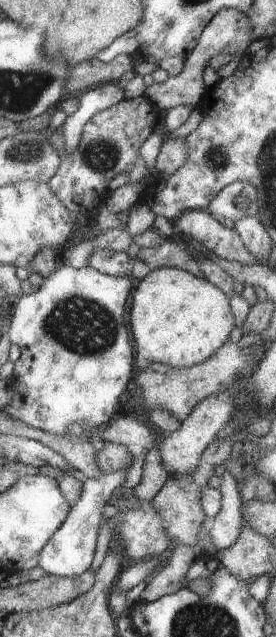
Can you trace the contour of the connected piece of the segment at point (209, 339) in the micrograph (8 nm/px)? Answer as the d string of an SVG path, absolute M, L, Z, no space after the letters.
M175 267L152 269L152 271L141 280L141 284L137 284L136 290L132 292L132 314L130 317L132 318L133 336L136 338L137 364L141 365L141 369L155 363L168 364L173 368L192 367L193 365L204 363L229 341L229 334L231 334L231 330L235 328L235 318L233 318L233 312L231 312L231 308L229 308L229 298L227 298L227 295L220 288L217 288L217 285L214 285L212 281L207 280L207 278L204 279L203 277L195 276L185 269Z

